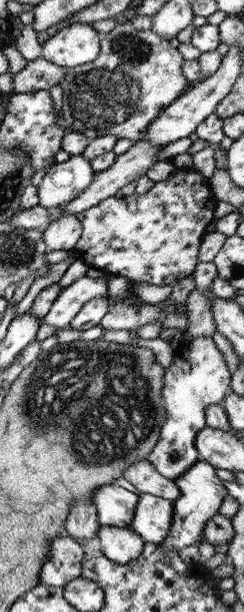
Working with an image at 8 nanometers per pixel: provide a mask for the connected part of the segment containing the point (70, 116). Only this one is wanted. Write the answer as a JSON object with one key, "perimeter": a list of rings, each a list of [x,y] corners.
{"perimeter":[[[131,23],[117,25],[101,40],[101,52],[96,60],[80,66],[63,68],[63,128],[70,132],[80,132],[89,139],[110,134],[119,139],[145,139],[151,123],[190,89],[192,83],[185,79],[181,69],[184,62],[178,48],[173,48],[169,41],[152,30],[135,30]]]}

